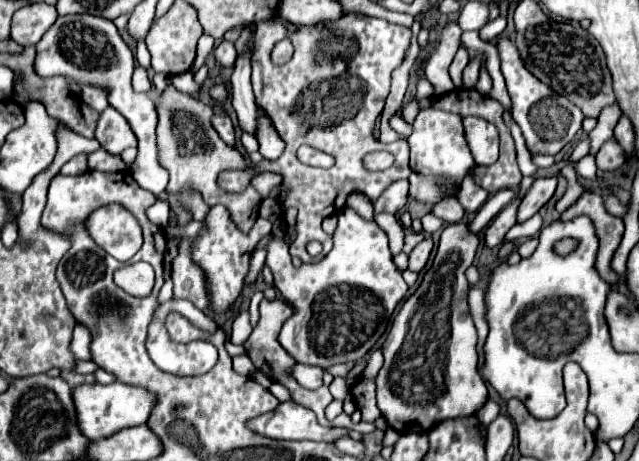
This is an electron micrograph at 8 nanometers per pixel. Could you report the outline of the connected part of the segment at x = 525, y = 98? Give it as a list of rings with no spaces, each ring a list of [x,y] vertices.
[[[501,38],[497,48],[501,56],[501,72],[505,76],[507,90],[513,100],[513,118],[523,130],[527,148],[533,154],[551,154],[551,156],[559,154],[563,146],[569,144],[573,136],[581,130],[581,122],[583,122],[581,110],[573,102],[569,102],[565,96],[559,96],[553,90],[549,90],[549,86],[545,86],[543,82],[537,82],[537,78],[533,78],[533,74],[525,70],[517,54],[517,48],[509,38]]]

